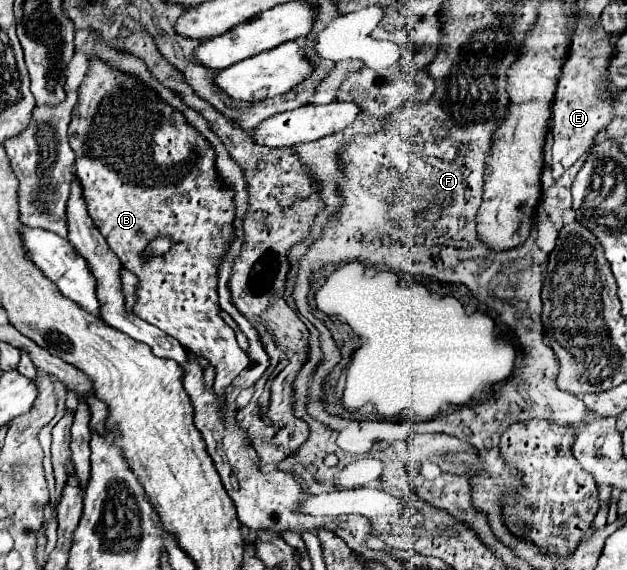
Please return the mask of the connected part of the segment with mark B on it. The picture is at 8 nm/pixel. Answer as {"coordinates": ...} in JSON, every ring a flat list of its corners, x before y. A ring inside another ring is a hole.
{"coordinates":[[99,59,89,61,89,71,79,87,79,101,69,125,69,145,77,155,75,175,81,183,89,217,107,239,109,249,113,249,121,265,139,279,133,313,165,331,169,337,175,337,189,355,207,359,215,369,213,389,221,395,231,379,249,365,249,359,237,345,235,331,221,319,217,305,217,263,229,249,233,237,233,191,223,189,217,181,211,147,187,125,179,111,161,103,155,91,139,85,131,75,109,69],[155,237,171,239,173,245,169,253,141,261,143,247]]}

